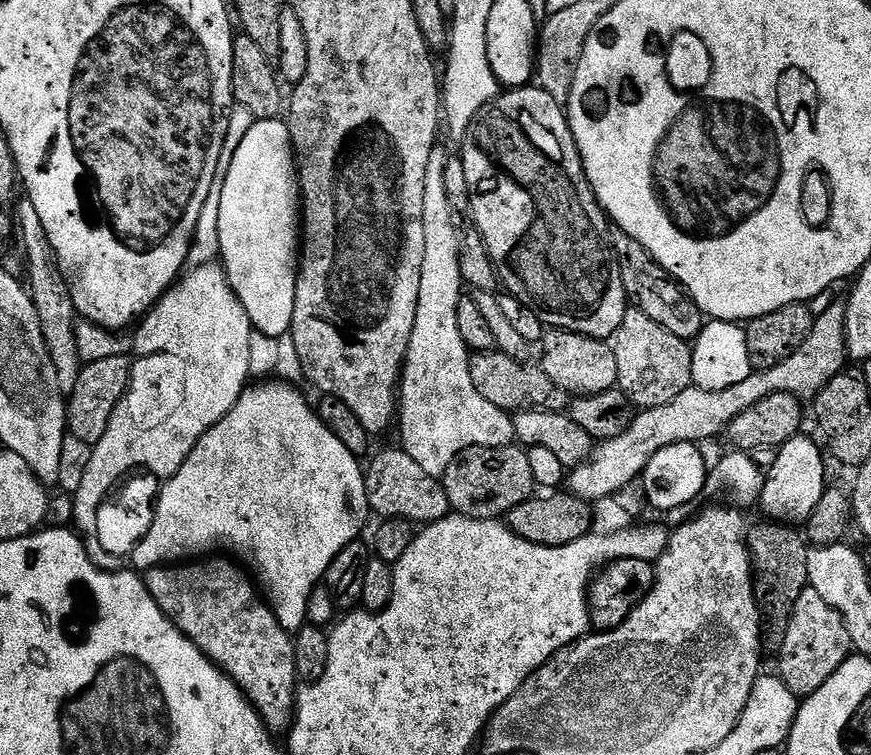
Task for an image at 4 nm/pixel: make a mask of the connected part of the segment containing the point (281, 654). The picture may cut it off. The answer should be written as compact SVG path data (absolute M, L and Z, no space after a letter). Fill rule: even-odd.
M204 558L199 562L181 562L175 566L147 569L143 573L142 579L145 586L150 590L154 602L158 602L160 609L168 615L170 622L174 624L180 633L186 638L190 638L190 642L194 642L194 646L198 646L198 650L202 650L202 654L206 654L212 659L244 691L245 698L254 705L256 712L264 719L264 724L268 727L268 731L273 734L279 734L279 732L281 734L287 733L291 729L292 721L296 715L296 693L298 691L298 677L296 674L296 663L294 662L294 640L290 633L278 622L276 615L272 613L267 600L258 591L253 577L239 563L233 562L231 559Z

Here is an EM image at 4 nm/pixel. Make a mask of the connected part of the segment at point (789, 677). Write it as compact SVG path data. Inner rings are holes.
M811 586L804 588L802 594L798 594L798 602L794 602L788 629L778 649L778 675L784 685L798 698L814 694L814 690L822 687L826 678L830 678L853 652L850 630L846 630L842 614L838 614L838 610L818 594L818 590Z

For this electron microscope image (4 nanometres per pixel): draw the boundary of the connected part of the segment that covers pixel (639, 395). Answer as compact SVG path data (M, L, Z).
M629 307L610 343L618 362L618 387L637 409L666 406L666 402L674 402L682 390L693 387L692 344L670 334L666 326L658 326L654 318L646 318L639 308Z

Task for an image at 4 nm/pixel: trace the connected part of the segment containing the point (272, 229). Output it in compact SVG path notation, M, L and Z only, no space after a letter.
M283 119L258 120L250 126L246 138L234 150L234 162L230 162L230 174L226 174L226 186L222 186L222 198L218 210L219 259L230 286L242 302L253 329L270 337L291 333L294 318L294 294L298 253L302 247L302 201L300 181L296 171L296 154L292 151L292 139Z

